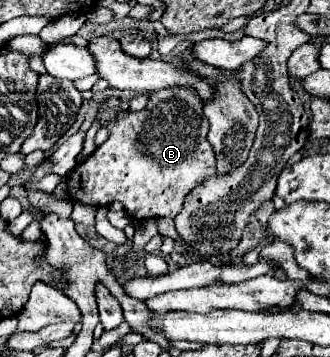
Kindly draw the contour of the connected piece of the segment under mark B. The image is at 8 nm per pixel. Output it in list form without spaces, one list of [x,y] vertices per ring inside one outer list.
[[[163,89],[153,93],[147,107],[141,111],[119,111],[107,121],[109,139],[93,151],[93,155],[77,165],[69,175],[69,195],[75,201],[93,207],[105,207],[113,201],[123,203],[125,211],[135,219],[175,217],[185,203],[185,197],[215,173],[215,155],[207,141],[209,121],[203,115],[203,103],[191,89]]]

